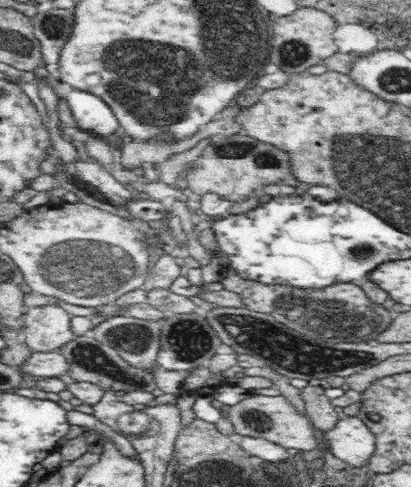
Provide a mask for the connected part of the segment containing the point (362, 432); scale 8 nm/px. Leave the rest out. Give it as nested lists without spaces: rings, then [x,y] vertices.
[[[357,416],[340,419],[324,437],[330,453],[353,467],[367,466],[375,452],[375,437]]]

